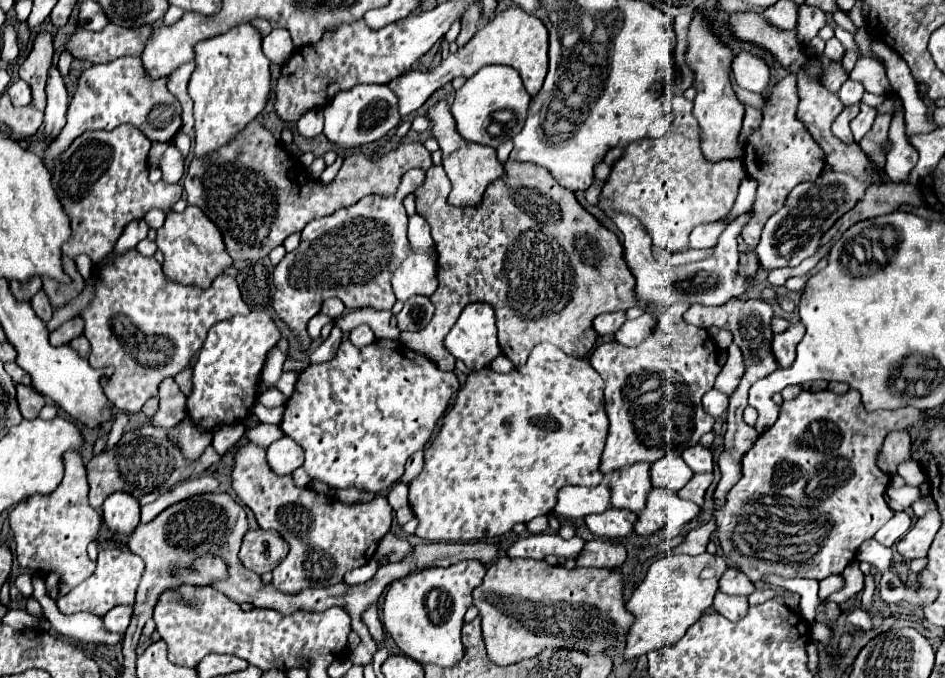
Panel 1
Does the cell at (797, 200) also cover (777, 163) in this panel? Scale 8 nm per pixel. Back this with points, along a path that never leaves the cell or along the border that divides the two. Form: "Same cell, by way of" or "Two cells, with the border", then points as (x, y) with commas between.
Two cells, with the border (760, 240), (766, 221), (778, 209), (784, 206), (786, 197), (792, 192), (792, 189), (796, 185), (815, 181), (820, 176), (820, 173), (824, 171)

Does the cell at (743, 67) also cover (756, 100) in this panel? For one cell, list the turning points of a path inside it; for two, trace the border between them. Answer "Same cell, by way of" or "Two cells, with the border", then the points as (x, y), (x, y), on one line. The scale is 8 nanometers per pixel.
Two cells, with the border (731, 70), (734, 72), (734, 79), (736, 80), (738, 87), (741, 87), (742, 89), (754, 93), (764, 94)

